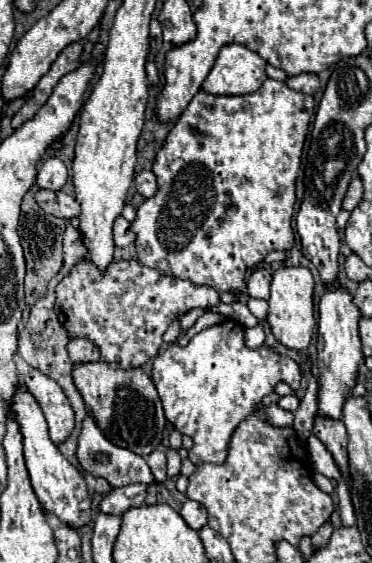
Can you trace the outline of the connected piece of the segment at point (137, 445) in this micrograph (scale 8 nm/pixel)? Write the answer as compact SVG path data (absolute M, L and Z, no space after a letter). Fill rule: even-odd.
M105 361L81 363L73 367L73 383L95 417L97 427L107 435L107 439L111 439L111 443L145 457L153 449L159 449L163 441L165 415L157 389L143 369L111 369Z

